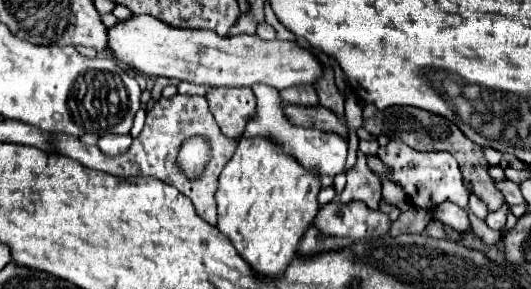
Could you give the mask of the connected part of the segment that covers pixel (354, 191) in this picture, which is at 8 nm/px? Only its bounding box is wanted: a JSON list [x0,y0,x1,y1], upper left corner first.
[339,153,381,209]

